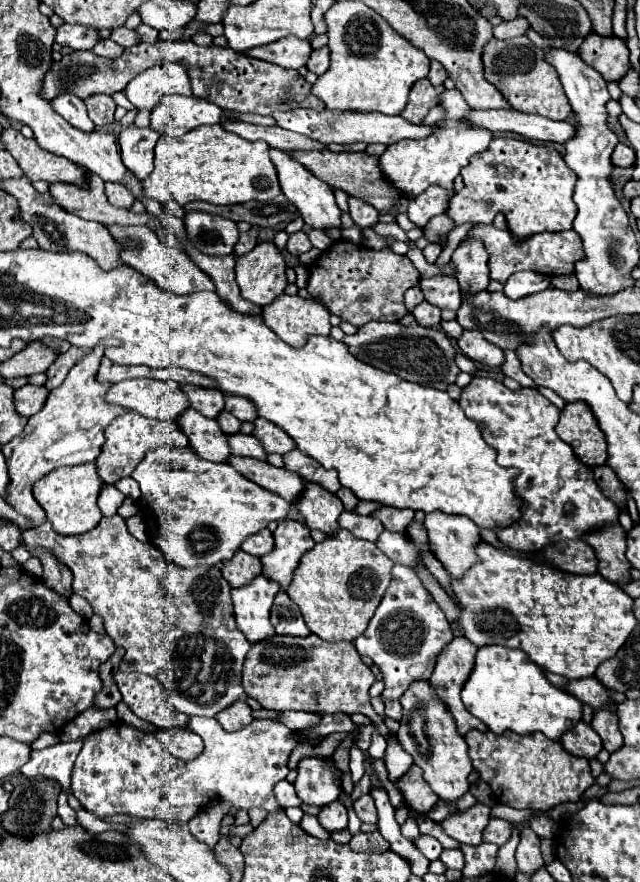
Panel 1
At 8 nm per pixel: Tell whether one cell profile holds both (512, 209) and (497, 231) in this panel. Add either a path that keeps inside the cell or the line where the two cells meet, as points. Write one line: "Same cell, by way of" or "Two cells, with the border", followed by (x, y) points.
Two cells, with the border (476, 224), (491, 224), (495, 217), (502, 213), (505, 216), (511, 235), (514, 235), (518, 242), (540, 232), (561, 232), (573, 228)

